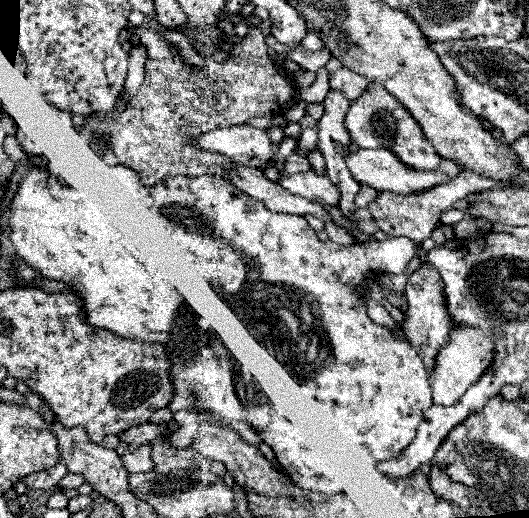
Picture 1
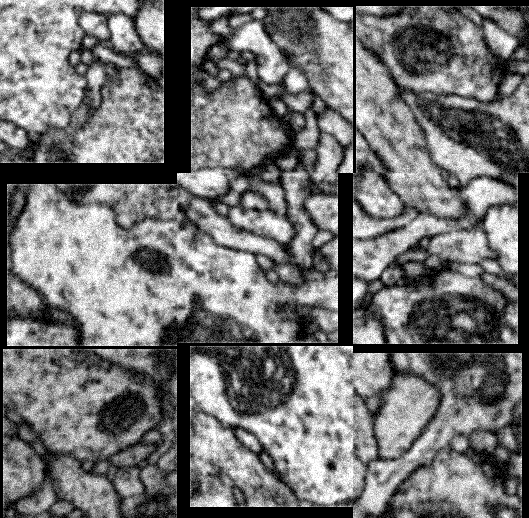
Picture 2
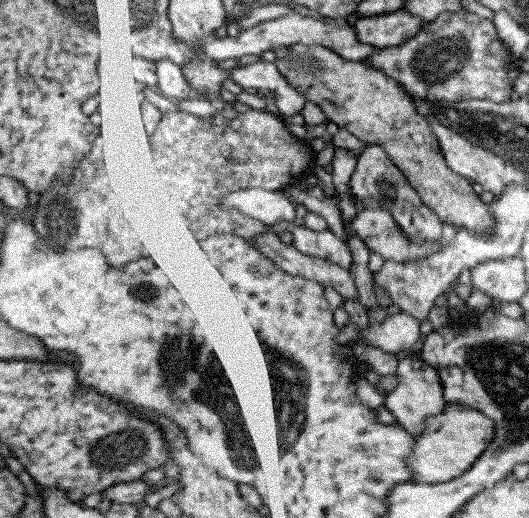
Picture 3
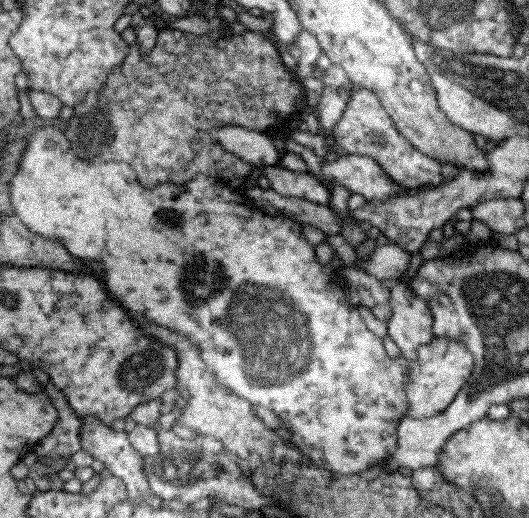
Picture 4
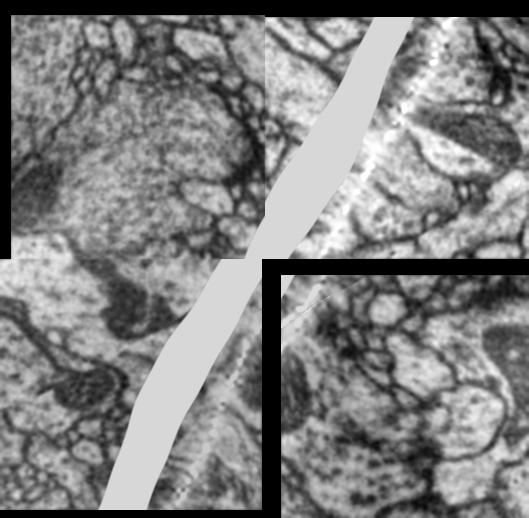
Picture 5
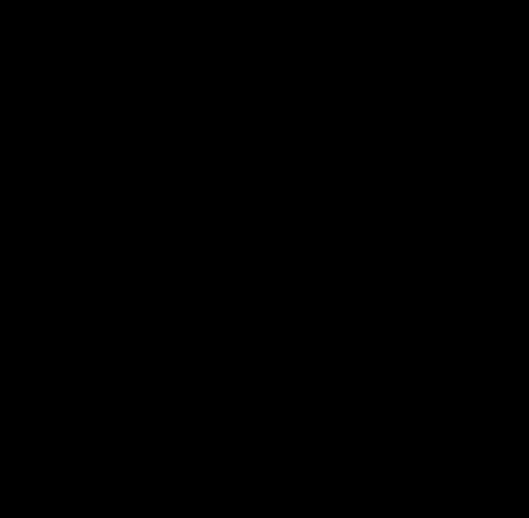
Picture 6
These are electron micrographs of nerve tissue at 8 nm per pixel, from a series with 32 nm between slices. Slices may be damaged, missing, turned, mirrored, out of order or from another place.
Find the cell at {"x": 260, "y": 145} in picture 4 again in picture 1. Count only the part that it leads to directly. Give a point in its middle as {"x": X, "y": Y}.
{"x": 246, "y": 146}

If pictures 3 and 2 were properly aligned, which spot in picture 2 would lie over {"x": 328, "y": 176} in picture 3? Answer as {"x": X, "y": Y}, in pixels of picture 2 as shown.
{"x": 310, "y": 163}

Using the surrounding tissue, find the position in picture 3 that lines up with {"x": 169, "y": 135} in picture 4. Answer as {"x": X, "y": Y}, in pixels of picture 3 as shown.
{"x": 183, "y": 201}

